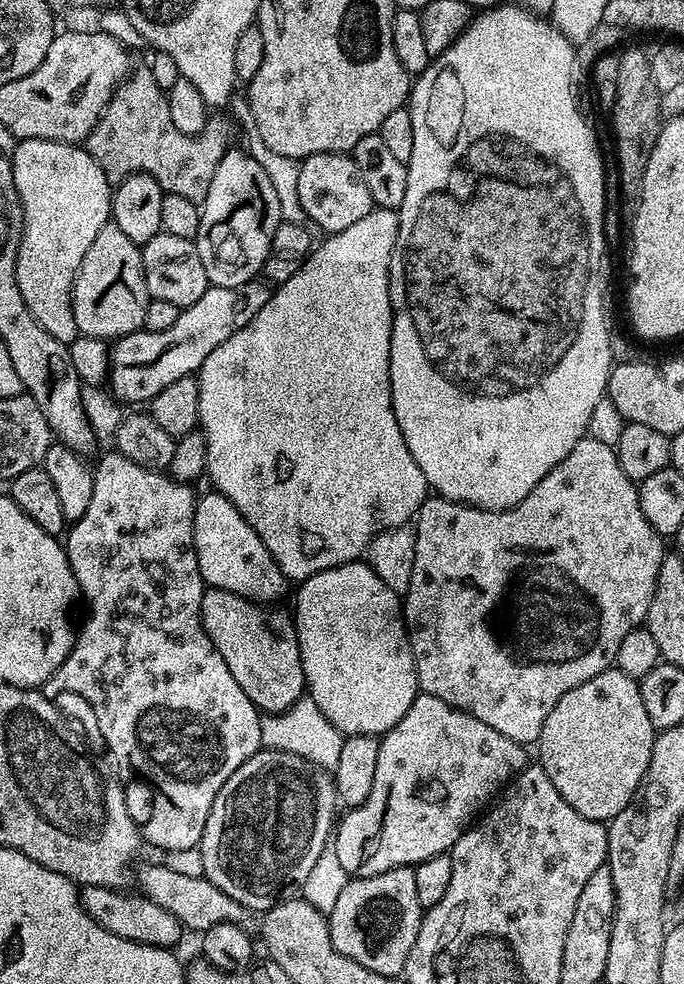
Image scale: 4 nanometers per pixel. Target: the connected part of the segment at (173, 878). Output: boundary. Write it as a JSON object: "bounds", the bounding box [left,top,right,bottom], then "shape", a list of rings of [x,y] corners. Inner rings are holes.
{"bounds":[136,862,250,934],"shape":[[[163,862],[156,864],[144,864],[137,874],[136,880],[140,883],[139,891],[148,899],[153,900],[162,910],[170,910],[174,918],[188,931],[188,928],[195,934],[203,934],[210,930],[210,926],[218,926],[222,922],[230,922],[241,926],[247,925],[250,917],[249,909],[244,908],[230,894],[222,894],[214,882],[210,882],[205,876],[189,878],[183,874],[174,874]]]}

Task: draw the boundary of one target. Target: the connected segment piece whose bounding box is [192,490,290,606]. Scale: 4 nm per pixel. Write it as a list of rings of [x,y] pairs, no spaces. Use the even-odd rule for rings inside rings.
[[[208,490],[204,497],[201,495],[197,499],[192,519],[192,541],[196,547],[200,576],[208,588],[221,588],[268,606],[290,587],[270,550],[262,546],[262,538],[254,534],[240,511],[221,492]]]

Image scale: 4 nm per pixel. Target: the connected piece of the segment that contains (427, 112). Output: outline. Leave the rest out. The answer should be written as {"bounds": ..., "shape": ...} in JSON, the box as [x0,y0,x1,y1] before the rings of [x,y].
{"bounds":[388,3,614,512],"shape":[[[515,3],[493,6],[481,11],[473,19],[472,23],[464,29],[455,42],[450,45],[442,57],[444,65],[440,73],[433,78],[432,84],[413,83],[410,88],[410,111],[414,122],[414,154],[406,161],[408,177],[406,178],[406,198],[402,198],[402,206],[398,210],[400,225],[398,226],[398,238],[394,246],[394,254],[390,258],[390,274],[388,285],[390,286],[390,302],[392,303],[392,337],[390,338],[390,386],[392,387],[392,405],[394,406],[394,418],[398,418],[398,426],[402,430],[402,438],[406,438],[406,446],[410,454],[414,454],[414,462],[418,462],[418,470],[426,478],[429,489],[435,495],[443,496],[445,500],[452,500],[456,504],[468,504],[472,508],[483,508],[486,512],[505,512],[507,508],[518,506],[579,440],[584,439],[590,414],[594,414],[594,406],[605,399],[608,391],[608,376],[612,373],[614,361],[610,350],[610,334],[608,326],[610,317],[604,313],[604,259],[610,255],[610,249],[604,237],[604,156],[600,153],[600,144],[592,133],[590,125],[584,121],[580,108],[576,105],[576,92],[572,79],[573,64],[576,60],[576,48],[573,41],[562,35],[555,24],[539,15],[533,14],[527,8],[521,8]]]}

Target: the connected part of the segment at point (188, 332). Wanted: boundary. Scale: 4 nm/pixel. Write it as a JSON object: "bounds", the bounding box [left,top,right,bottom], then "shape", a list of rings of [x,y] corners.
{"bounds":[110,279,273,406],"shape":[[[259,279],[247,280],[242,286],[210,286],[206,290],[206,294],[202,294],[202,298],[198,298],[198,302],[194,302],[194,306],[181,311],[178,322],[174,322],[174,326],[170,326],[170,330],[158,330],[157,332],[141,330],[132,332],[129,336],[119,337],[110,348],[111,395],[125,405],[128,403],[132,404],[128,406],[136,406],[139,405],[136,404],[139,400],[151,402],[164,387],[178,382],[183,376],[199,373],[204,360],[210,358],[210,354],[214,354],[214,350],[218,350],[218,346],[222,346],[222,342],[226,342],[226,338],[230,338],[230,334],[238,334],[238,330],[242,330],[242,326],[249,324],[258,314],[258,310],[262,310],[262,306],[266,306],[272,293],[273,289]]]}

